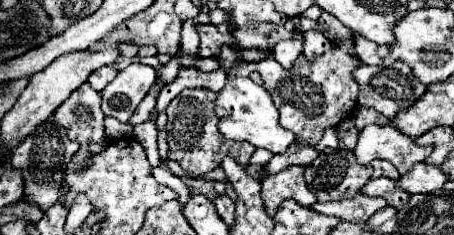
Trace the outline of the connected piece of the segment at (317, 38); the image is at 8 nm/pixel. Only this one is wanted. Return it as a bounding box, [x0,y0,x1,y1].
[304,31,332,61]

